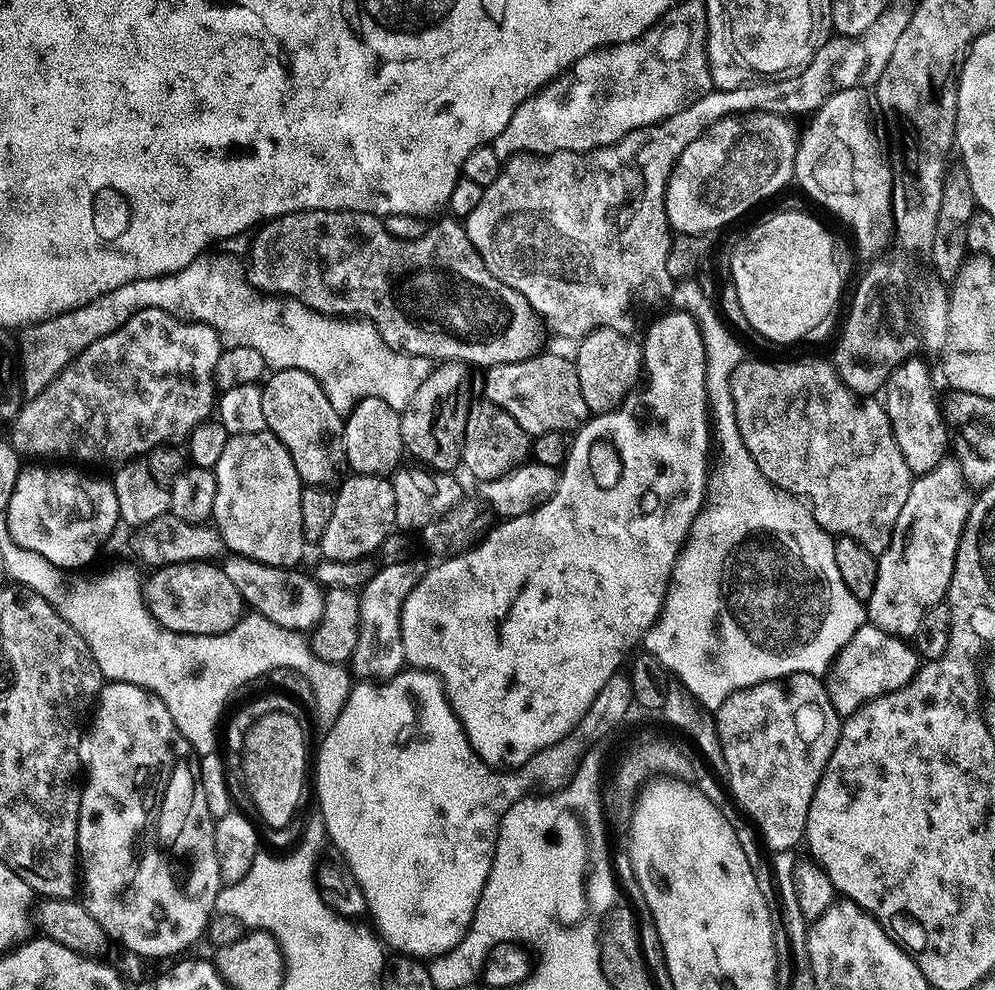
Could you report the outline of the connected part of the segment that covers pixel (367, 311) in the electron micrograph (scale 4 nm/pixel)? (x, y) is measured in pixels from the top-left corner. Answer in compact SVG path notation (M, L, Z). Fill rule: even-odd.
M334 210L291 212L259 225L258 231L255 233L255 235L257 234L256 238L254 236L250 242L250 255L246 260L246 275L249 282L255 288L259 288L261 292L265 294L279 293L282 296L290 296L294 300L301 300L306 307L313 308L316 312L323 312L325 316L341 317L343 314L355 314L357 317L369 320L391 348L396 348L399 352L408 352L411 356L424 356L433 362L459 362L469 366L477 364L480 370L487 370L496 364L513 364L537 355L545 347L543 344L546 328L540 315L532 309L526 298L522 298L522 294L518 294L518 290L498 282L498 278L494 278L494 274L490 274L490 270L486 270L486 262L482 262L478 250L474 250L463 223L456 218L447 219L437 219L435 221L437 224L433 228L431 225L425 230L422 238L403 240L402 238L394 238L394 234L390 234L386 230L383 219L369 212L335 212Z

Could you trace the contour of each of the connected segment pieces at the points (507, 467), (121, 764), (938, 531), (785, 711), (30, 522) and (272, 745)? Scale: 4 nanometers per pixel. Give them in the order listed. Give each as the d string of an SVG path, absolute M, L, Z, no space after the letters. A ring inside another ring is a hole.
M487 402L479 403L468 414L464 431L463 467L477 483L500 480L515 468L519 468L531 455L532 438L518 426L518 422L506 411Z
M113 680L105 683L100 689L100 695L91 713L92 725L87 725L80 738L80 762L83 771L88 772L80 793L80 809L78 810L78 838L76 850L78 853L78 868L82 873L82 903L89 914L102 926L109 941L121 944L140 956L172 956L184 954L196 939L205 935L210 917L216 907L216 895L220 893L222 879L219 872L219 859L214 846L213 818L206 810L203 802L198 802L198 780L194 768L188 765L188 760L176 749L178 733L170 718L170 710L152 692L126 682Z
M946 458L927 475L913 479L906 506L898 513L890 546L879 553L876 561L874 594L866 602L867 623L888 636L916 635L923 616L947 597L972 502L970 489L955 459Z
M795 672L782 680L767 680L749 688L737 688L720 708L715 709L714 719L722 746L723 771L728 772L726 788L730 796L756 823L755 831L765 849L773 848L772 852L776 854L795 849L795 844L804 840L810 798L814 798L814 790L840 737L842 718L828 698L825 681L809 672Z
M36 466L40 468L21 467L16 479L14 494L6 509L8 529L18 546L42 554L46 562L56 568L73 570L84 568L100 552L100 547L108 540L108 535L121 523L118 510L118 498L107 479L99 480L96 476L87 476L87 471L76 466Z
M271 712L258 718L244 735L244 746L239 753L240 768L244 771L244 784L248 787L248 796L264 824L272 828L284 828L292 820L300 799L304 796L304 775L310 772L310 748L304 745L304 728L290 712Z

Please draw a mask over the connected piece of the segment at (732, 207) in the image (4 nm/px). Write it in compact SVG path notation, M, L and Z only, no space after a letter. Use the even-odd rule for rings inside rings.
M746 112L726 116L714 126L710 126L676 159L672 173L668 175L668 185L664 191L664 205L668 227L673 233L685 236L704 236L716 232L727 224L744 216L755 204L771 198L794 180L796 170L796 145L798 128L787 116L774 112Z

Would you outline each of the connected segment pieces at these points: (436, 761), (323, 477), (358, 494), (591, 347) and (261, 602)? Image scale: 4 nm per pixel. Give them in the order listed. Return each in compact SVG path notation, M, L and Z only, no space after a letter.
M401 670L391 680L353 685L342 706L342 714L338 714L338 722L327 728L323 735L324 741L321 742L320 749L317 752L315 749L314 752L316 804L320 807L318 816L324 822L327 839L336 847L333 849L344 859L350 874L354 874L358 886L362 886L362 894L366 898L368 907L367 915L372 916L371 923L375 931L393 953L417 958L444 956L462 942L462 938L472 927L472 915L478 906L478 898L486 886L486 878L490 874L496 839L499 836L500 819L511 801L523 798L521 795L523 782L519 778L508 778L504 774L499 774L497 769L478 758L478 754L470 746L462 730L460 720L448 705L443 685L429 672Z
M282 368L273 371L263 381L260 393L266 429L275 434L282 446L286 446L301 481L308 486L335 485L340 467L343 469L346 464L344 420L341 413L330 406L330 398L326 398L320 383L304 370Z
M349 475L344 485L335 489L334 515L326 525L326 534L322 534L318 551L325 561L350 563L379 553L384 539L396 528L394 510L394 486L391 479L382 476Z
M596 328L577 343L580 345L576 348L574 363L578 386L582 386L582 398L586 398L589 413L615 412L641 383L644 354L641 345L632 339L631 335L618 330Z
M235 554L225 555L223 560L226 578L234 582L238 594L255 615L262 616L264 610L264 616L270 618L270 622L278 622L278 626L295 632L307 633L316 624L324 605L325 589L311 575L308 577L296 568L266 566L254 558Z

